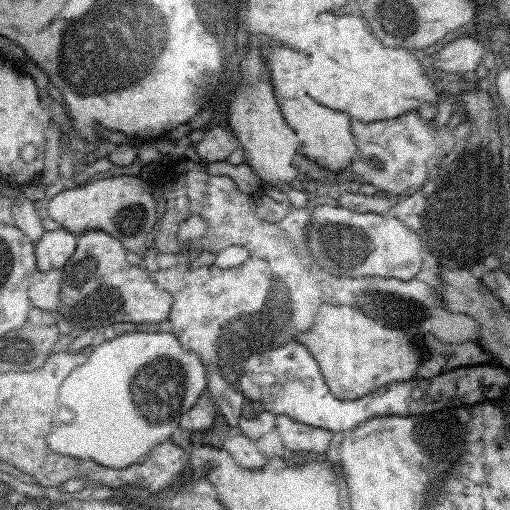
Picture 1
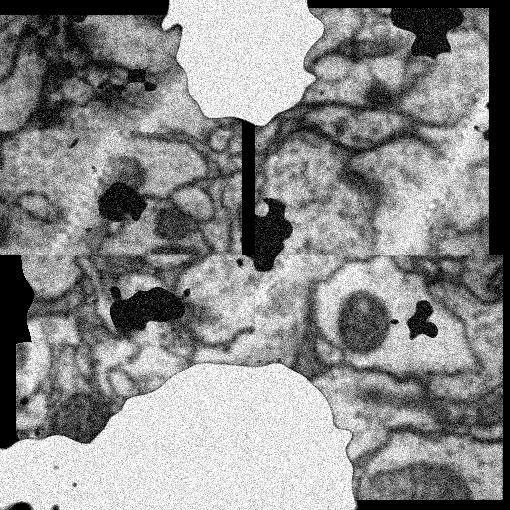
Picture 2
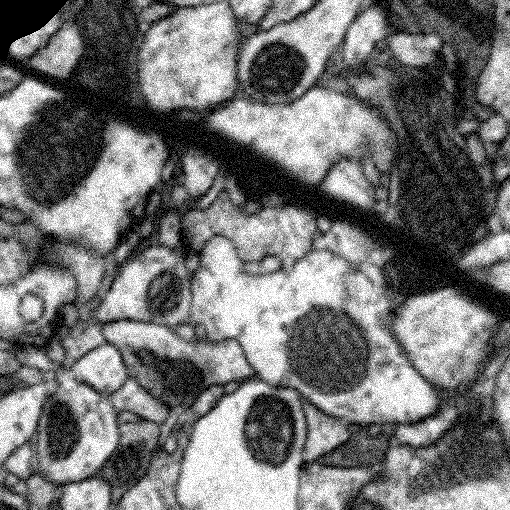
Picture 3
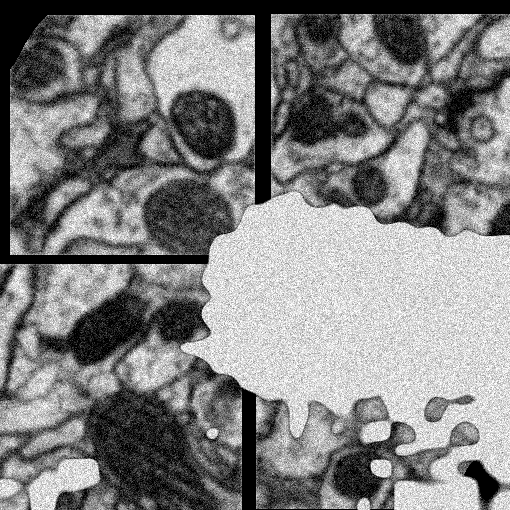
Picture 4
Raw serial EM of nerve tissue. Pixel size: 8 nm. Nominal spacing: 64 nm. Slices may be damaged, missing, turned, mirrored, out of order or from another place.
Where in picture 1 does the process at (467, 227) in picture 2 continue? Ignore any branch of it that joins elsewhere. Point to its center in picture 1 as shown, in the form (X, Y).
(298, 437)

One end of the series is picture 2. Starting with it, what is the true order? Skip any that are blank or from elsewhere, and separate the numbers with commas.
2, 1, 4, 3

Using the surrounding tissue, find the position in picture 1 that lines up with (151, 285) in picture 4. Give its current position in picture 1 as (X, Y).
(326, 288)

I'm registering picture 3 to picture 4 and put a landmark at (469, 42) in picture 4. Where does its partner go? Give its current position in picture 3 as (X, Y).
(1, 386)

